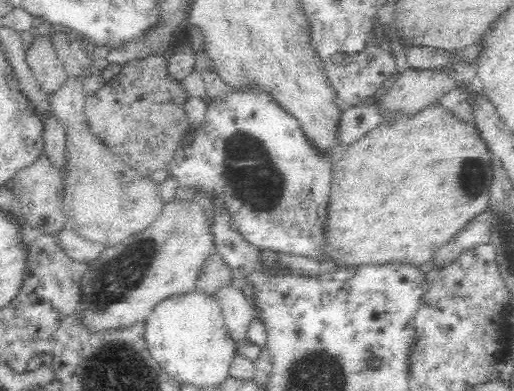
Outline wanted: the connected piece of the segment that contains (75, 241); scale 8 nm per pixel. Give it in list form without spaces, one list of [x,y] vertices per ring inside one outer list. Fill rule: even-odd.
[[[64,226],[55,234],[59,249],[65,253],[71,260],[88,263],[99,256],[99,252],[105,247],[103,244],[97,244],[82,239],[69,226]]]

